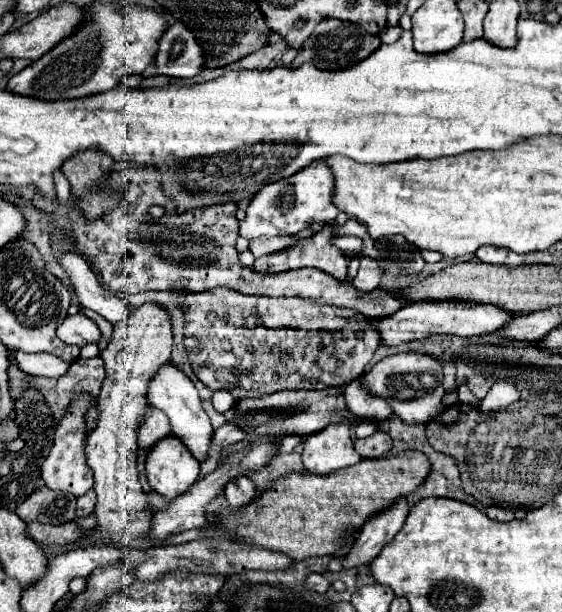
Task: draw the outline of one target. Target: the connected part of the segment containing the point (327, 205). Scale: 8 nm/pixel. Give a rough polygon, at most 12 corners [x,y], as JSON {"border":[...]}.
{"border":[[323,159],[263,187],[239,223],[245,239],[335,221]]}

